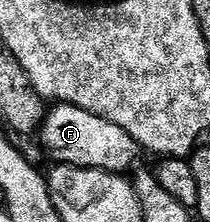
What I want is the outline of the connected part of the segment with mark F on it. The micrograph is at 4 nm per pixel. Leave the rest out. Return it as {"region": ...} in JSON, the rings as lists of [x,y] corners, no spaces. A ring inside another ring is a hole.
{"region":[[[67,102],[49,107],[46,119],[40,127],[41,134],[43,148],[55,158],[55,163],[63,166],[79,166],[103,170],[109,174],[125,175],[139,165],[138,141],[128,132],[124,132],[120,124],[112,124],[112,120],[104,120],[84,108],[76,108]]]}

